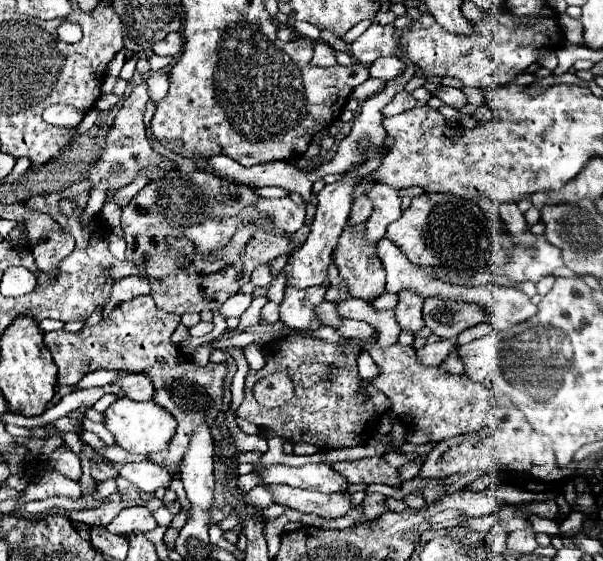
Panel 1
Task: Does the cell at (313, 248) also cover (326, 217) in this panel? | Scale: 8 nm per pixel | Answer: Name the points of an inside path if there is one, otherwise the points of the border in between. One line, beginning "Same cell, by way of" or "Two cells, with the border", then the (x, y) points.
Same cell, by way of (323, 239)

